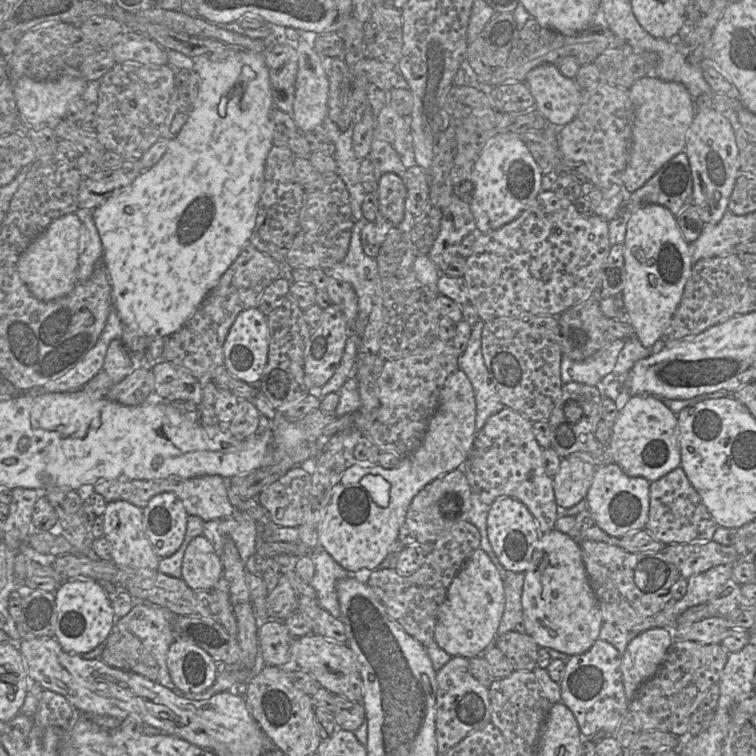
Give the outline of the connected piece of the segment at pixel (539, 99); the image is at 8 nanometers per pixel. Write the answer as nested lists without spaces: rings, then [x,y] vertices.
[[[556,64],[535,67],[524,82],[535,100],[535,108],[550,126],[559,129],[575,117],[583,92],[575,79],[560,73]]]

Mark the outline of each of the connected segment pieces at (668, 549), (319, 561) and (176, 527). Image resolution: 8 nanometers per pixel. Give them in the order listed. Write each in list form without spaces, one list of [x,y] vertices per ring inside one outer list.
[[[713,540],[686,544],[666,545],[663,552],[685,579],[714,566],[735,564],[741,557],[732,546],[721,545]]]
[[[318,549],[308,554],[312,555],[315,566],[314,576],[309,584],[316,592],[316,600],[334,618],[339,618],[337,583],[349,577],[349,571],[342,568],[325,550]]]
[[[172,492],[155,495],[142,509],[142,521],[148,540],[159,558],[173,555],[182,545],[187,513],[182,501]]]

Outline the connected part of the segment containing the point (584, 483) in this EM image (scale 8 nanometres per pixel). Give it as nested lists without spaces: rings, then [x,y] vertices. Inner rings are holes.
[[[577,455],[562,458],[558,473],[553,478],[557,506],[571,508],[585,499],[592,484],[596,466]]]

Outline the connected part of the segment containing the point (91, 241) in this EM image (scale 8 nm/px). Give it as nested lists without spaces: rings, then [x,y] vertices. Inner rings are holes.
[[[78,209],[75,213],[81,220],[77,269],[78,283],[85,282],[91,276],[95,264],[103,256],[92,210]]]

